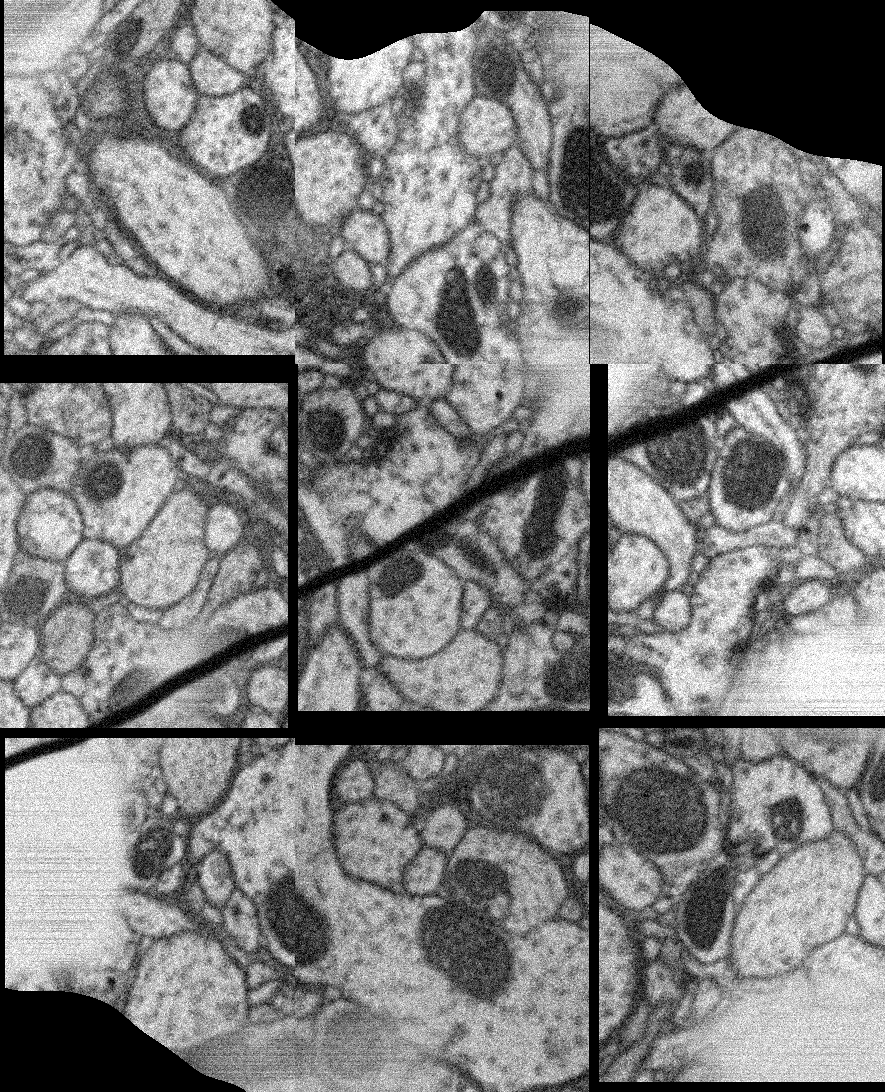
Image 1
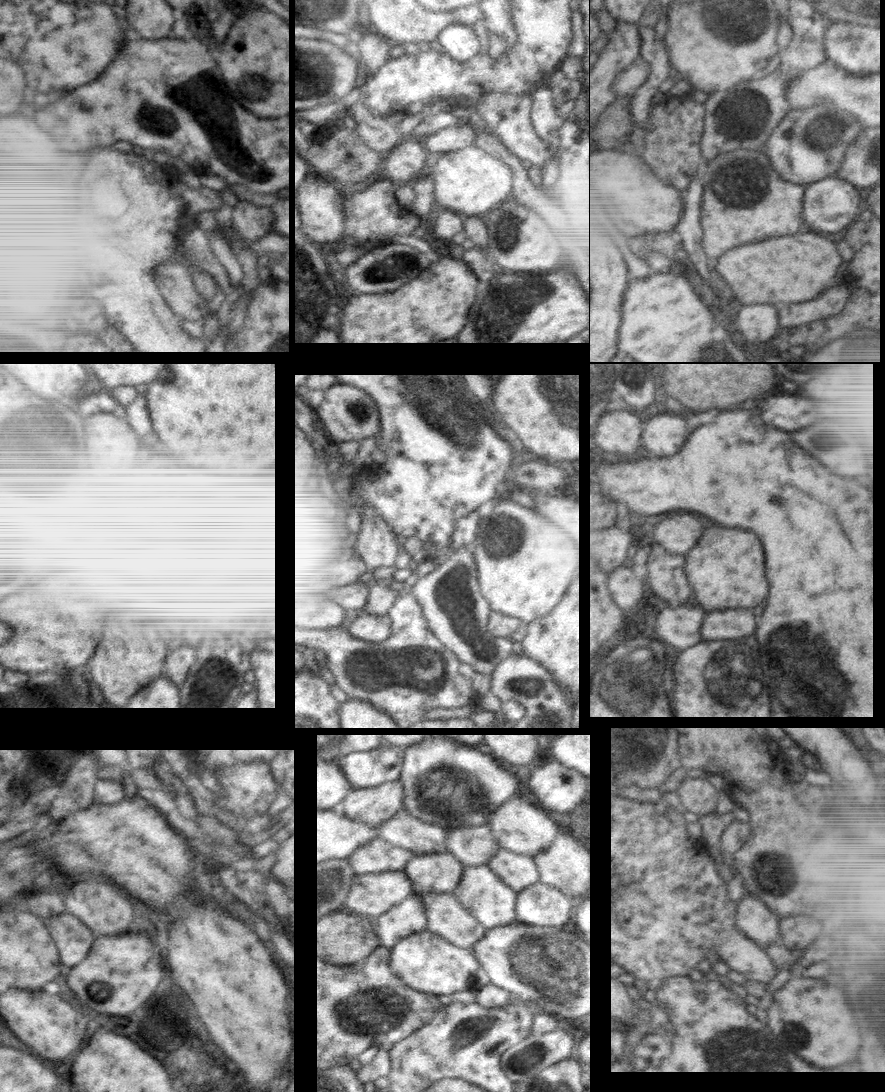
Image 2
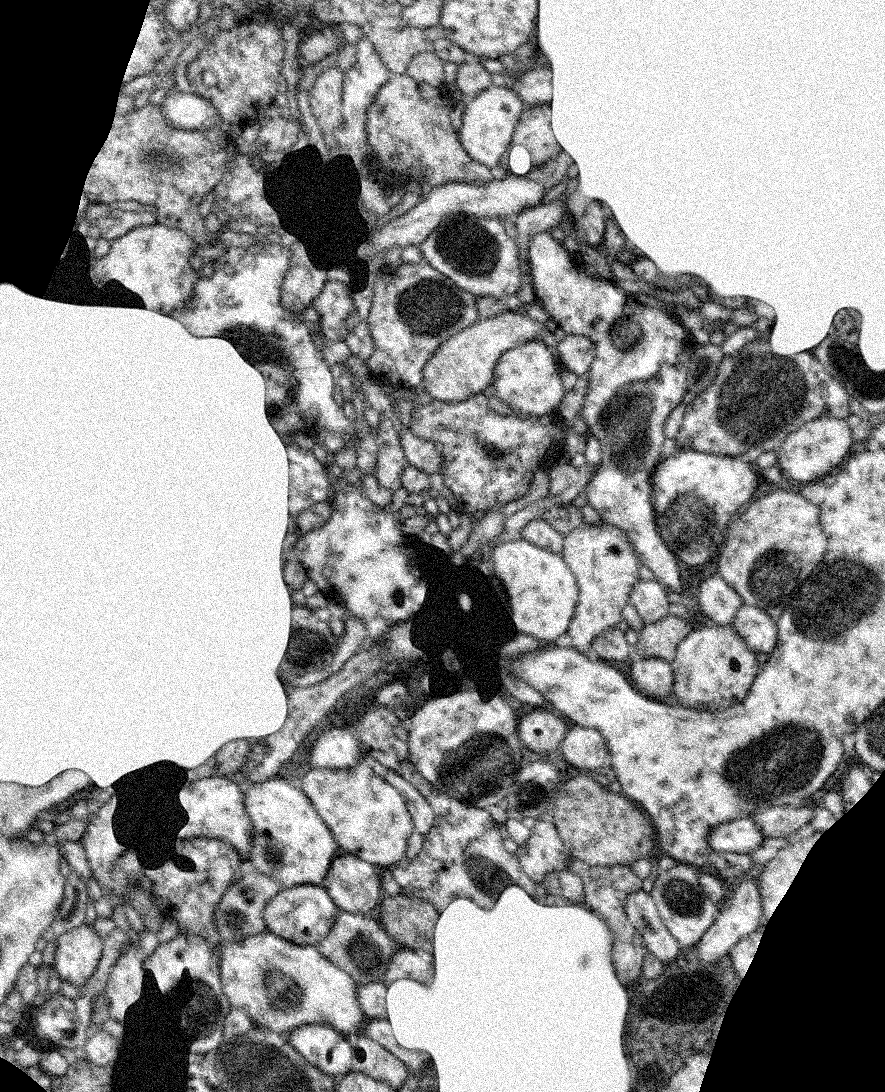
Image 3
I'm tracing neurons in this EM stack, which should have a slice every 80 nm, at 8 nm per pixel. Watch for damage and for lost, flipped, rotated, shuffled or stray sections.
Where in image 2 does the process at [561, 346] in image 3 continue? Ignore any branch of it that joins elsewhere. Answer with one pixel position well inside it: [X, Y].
[459, 42]

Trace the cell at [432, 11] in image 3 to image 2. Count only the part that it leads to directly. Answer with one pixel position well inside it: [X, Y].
[663, 899]

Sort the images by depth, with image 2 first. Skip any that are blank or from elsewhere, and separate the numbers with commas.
2, 1, 3

